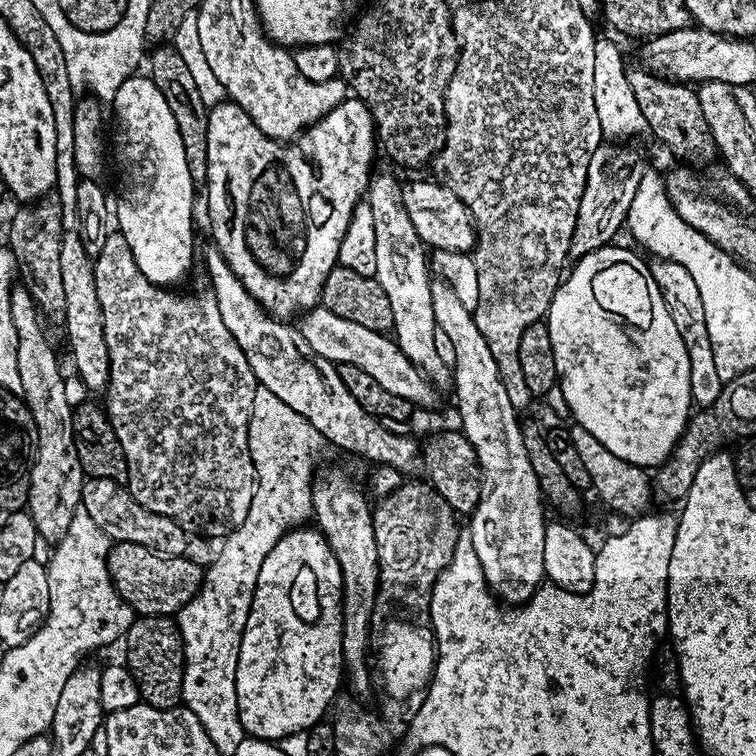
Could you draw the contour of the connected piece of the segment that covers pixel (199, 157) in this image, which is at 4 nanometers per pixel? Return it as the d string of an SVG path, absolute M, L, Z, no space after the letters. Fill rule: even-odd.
M175 46L153 48L156 49L148 60L146 75L152 79L154 86L158 86L158 90L162 90L162 94L166 94L170 114L174 114L174 122L178 125L178 135L182 137L182 150L186 150L186 166L190 170L190 178L197 186L207 185L206 130L208 129L209 105L202 102L202 94L198 94L198 85L190 74L190 66L186 66L186 58L178 54Z

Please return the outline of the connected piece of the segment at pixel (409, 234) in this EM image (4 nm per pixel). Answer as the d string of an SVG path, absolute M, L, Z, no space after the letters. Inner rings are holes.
M392 176L371 177L366 193L366 203L374 214L374 262L376 263L375 279L382 286L386 298L390 302L392 328L396 345L427 376L437 389L451 389L454 384L454 372L442 362L438 349L434 346L434 306L432 305L432 283L430 268L424 265L426 245L418 238L418 230L414 230L414 222L410 222L410 214L404 209L401 200L401 181Z

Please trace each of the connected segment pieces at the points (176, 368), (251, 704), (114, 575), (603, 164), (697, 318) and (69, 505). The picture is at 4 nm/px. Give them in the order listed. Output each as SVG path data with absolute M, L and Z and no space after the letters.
M109 231L106 246L102 246L102 250L94 257L94 263L96 265L94 282L98 286L98 302L102 306L102 322L110 358L106 411L128 463L126 477L128 493L139 504L146 506L146 510L176 520L189 533L201 532L204 536L223 538L238 526L242 526L242 522L250 510L250 502L254 502L256 493L256 467L248 449L248 423L254 406L254 394L258 387L254 378L254 370L250 370L250 362L246 362L246 354L242 354L242 346L238 346L238 342L234 342L230 330L226 330L226 326L222 322L222 314L218 312L216 303L210 302L207 295L205 295L206 297L200 296L197 300L191 300L188 296L175 296L172 293L175 291L169 290L167 287L152 284L142 274L142 270L138 270L138 266L134 262L134 254L130 250L130 246L126 246L126 238L121 232Z
M312 526L293 528L279 540L266 554L266 562L262 562L262 570L258 570L258 582L252 595L252 605L246 618L246 626L242 634L242 642L238 650L238 670L236 671L236 693L238 694L238 718L242 722L245 733L254 740L279 742L295 732L307 732L308 729L321 723L325 719L324 711L333 707L333 700L341 691L340 680L345 679L346 669L342 654L342 614L340 613L340 599L342 598L342 570L338 566L338 558L325 542L323 534Z
M121 540L111 545L108 554L108 574L112 585L125 604L132 607L137 617L171 616L175 617L180 609L185 608L196 597L204 582L205 569L199 568L194 561L183 556L161 556L146 546Z
M601 142L598 150L590 158L590 170L586 174L586 186L582 190L582 202L578 202L578 218L574 222L574 234L570 238L568 247L569 257L573 261L581 260L586 254L594 250L611 245L619 228L623 229L630 210L630 202L634 202L634 194L644 176L645 169L640 168L640 152L636 148L611 148L611 143Z
M653 259L650 267L654 282L658 282L658 290L666 302L666 310L670 310L670 318L674 318L678 334L682 334L682 342L686 342L686 354L690 354L690 394L693 401L700 406L714 402L726 381L718 378L718 366L714 363L714 350L710 346L710 334L706 330L706 310L702 306L702 294L698 294L694 278L690 278L690 274L686 274L682 266L669 260Z
M15 285L11 294L11 320L16 332L16 357L20 394L34 418L36 428L36 460L32 463L32 477L28 491L26 511L33 518L61 520L61 524L37 523L36 535L39 539L58 542L66 534L67 522L81 507L80 491L85 482L85 474L78 462L78 450L74 450L72 401L62 376L58 358L42 332L37 318L40 312L36 303L23 285Z

